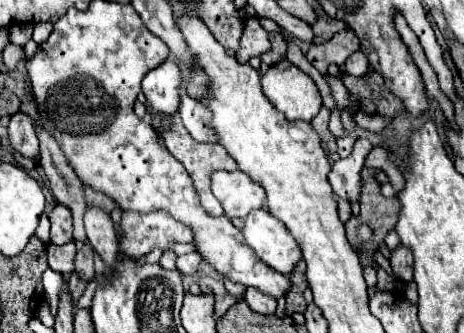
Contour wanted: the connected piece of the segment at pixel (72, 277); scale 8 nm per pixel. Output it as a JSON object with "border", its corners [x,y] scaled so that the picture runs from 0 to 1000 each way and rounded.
{"border":[[[155,814],[155,820],[147,826],[147,850],[151,850],[151,874],[155,874],[155,892],[159,892],[159,910],[164,910],[164,898],[177,886],[177,874],[181,874],[181,862],[185,862],[190,850],[181,850],[181,844],[172,838],[172,826],[164,826],[164,814]]]}

